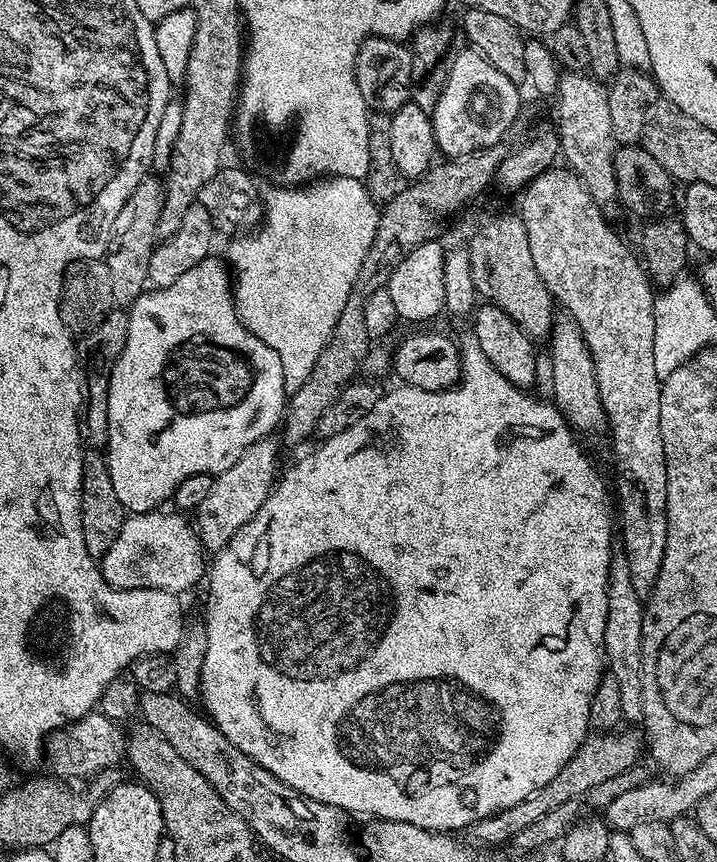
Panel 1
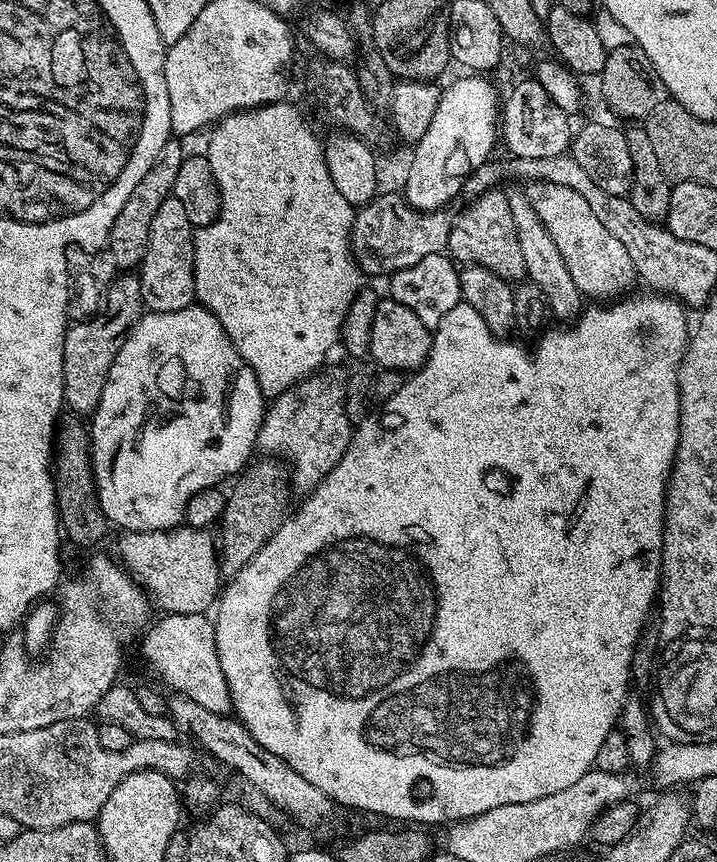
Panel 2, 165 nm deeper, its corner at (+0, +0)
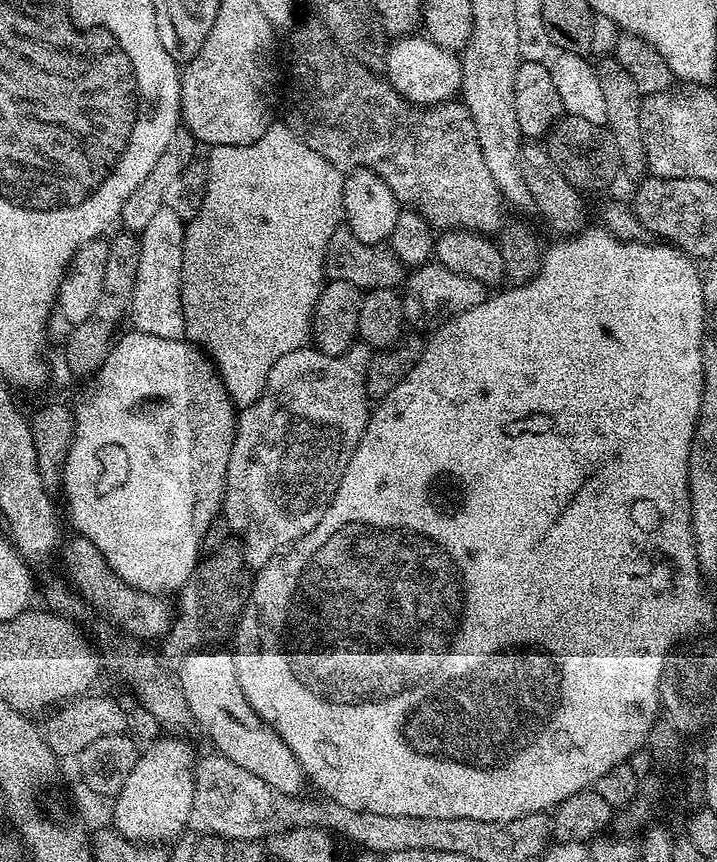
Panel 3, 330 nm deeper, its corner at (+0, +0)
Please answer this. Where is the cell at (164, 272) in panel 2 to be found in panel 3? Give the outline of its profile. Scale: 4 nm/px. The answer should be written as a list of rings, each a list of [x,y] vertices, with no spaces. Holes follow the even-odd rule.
[[[169,208],[158,210],[150,218],[146,230],[138,234],[138,278],[134,282],[130,324],[137,332],[172,340],[184,336],[184,315],[180,283],[182,282],[182,250],[186,221]]]

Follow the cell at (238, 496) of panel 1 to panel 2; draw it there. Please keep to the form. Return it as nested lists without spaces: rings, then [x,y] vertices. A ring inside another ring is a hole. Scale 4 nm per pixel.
[[[177,526],[167,532],[124,532],[116,548],[123,567],[142,585],[151,603],[157,604],[164,614],[204,614],[215,605],[222,591],[222,573],[218,555],[218,540],[204,528]]]

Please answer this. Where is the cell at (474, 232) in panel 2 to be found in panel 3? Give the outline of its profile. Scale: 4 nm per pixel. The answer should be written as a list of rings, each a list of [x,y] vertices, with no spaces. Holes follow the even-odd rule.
[[[311,18],[303,24],[297,23],[295,27],[287,33],[288,36],[288,105],[284,108],[283,123],[290,129],[300,141],[310,150],[322,154],[341,170],[363,170],[372,172],[375,176],[380,176],[390,186],[390,190],[396,195],[401,205],[409,209],[418,210],[420,215],[428,221],[429,225],[436,230],[463,230],[466,232],[483,232],[485,234],[499,233],[502,227],[500,220],[500,208],[502,209],[502,197],[498,186],[494,186],[494,178],[490,178],[490,169],[486,166],[486,161],[482,158],[482,146],[478,146],[478,130],[474,130],[474,118],[468,112],[468,107],[459,99],[453,98],[443,104],[431,106],[417,106],[408,100],[403,100],[392,85],[388,83],[383,75],[372,72],[357,64],[354,60],[349,60],[332,40],[327,36],[324,25],[319,19]]]

